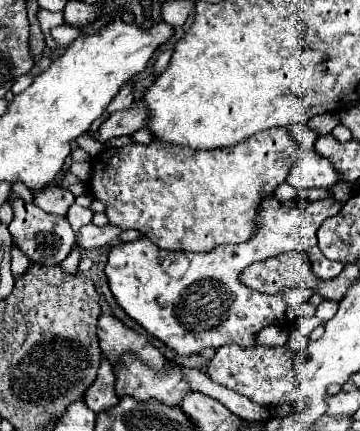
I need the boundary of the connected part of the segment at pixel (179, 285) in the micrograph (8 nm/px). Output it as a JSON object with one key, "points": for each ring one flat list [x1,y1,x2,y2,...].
{"points":[[266,198,260,206,258,232,254,238,238,246,218,246,218,250,210,254,158,250,148,238,118,244,112,248,106,264,110,290,128,316,182,356,198,354,204,348,216,350,224,344,252,346,256,344,256,334,264,326,293,324,298,319,294,308,308,302,312,290,304,284,296,284,278,294,262,294,240,282,242,270,258,260,298,250,308,256,314,276,322,280,336,278,344,266,328,260,320,252,316,230,326,218,338,214,340,208,342,204,334,198,316,202,306,198,294,198,288,202]]}

